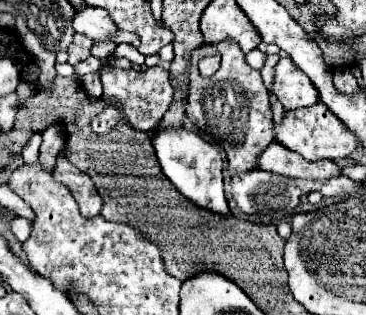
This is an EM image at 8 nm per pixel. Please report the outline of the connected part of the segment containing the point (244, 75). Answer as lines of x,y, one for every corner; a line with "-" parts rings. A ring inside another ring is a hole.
222,40
218,44
202,44
192,52
190,58
190,92
188,92
188,106
186,106
186,116
194,126
210,134
226,152
228,156
228,172
230,176
236,176
238,172
250,172
256,168
256,158
264,152
264,148
274,140
272,136
272,110
268,102
268,90
262,82
262,76
258,70
250,68
244,60
244,52
238,48
236,40
-
210,54
220,54
222,56
222,66
212,78
202,78
198,72
198,60

